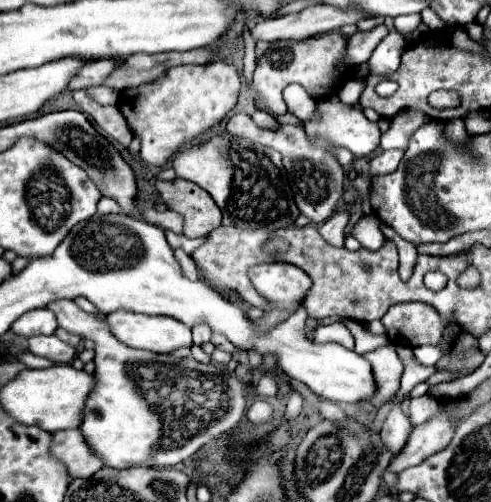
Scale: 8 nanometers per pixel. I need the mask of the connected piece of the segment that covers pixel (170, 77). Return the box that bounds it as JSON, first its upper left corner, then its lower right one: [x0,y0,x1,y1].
[117,60,241,168]

